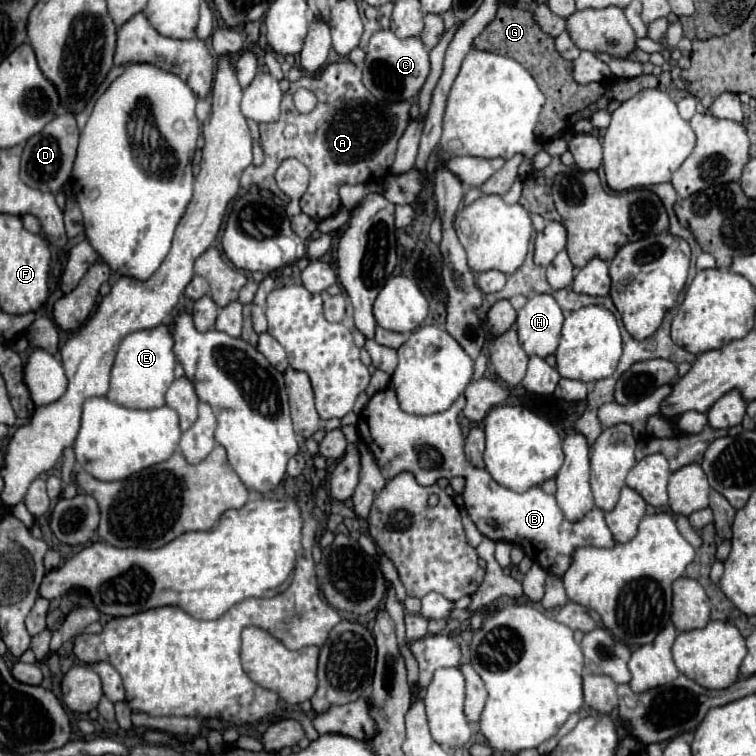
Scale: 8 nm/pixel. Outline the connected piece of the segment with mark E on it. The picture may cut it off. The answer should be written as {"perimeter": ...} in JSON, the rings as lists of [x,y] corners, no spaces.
{"perimeter":[[[161,324],[151,330],[139,330],[127,334],[119,344],[115,364],[111,370],[111,388],[107,398],[125,408],[161,408],[165,404],[165,392],[171,386],[175,370],[173,336],[171,326]]]}

